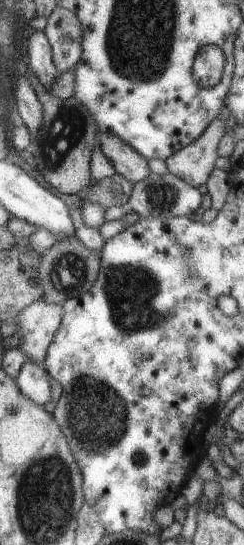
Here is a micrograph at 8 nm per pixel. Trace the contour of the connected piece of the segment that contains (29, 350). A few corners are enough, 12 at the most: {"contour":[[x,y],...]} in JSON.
{"contour":[[40,297],[18,312],[18,347],[42,363],[62,317]]}

